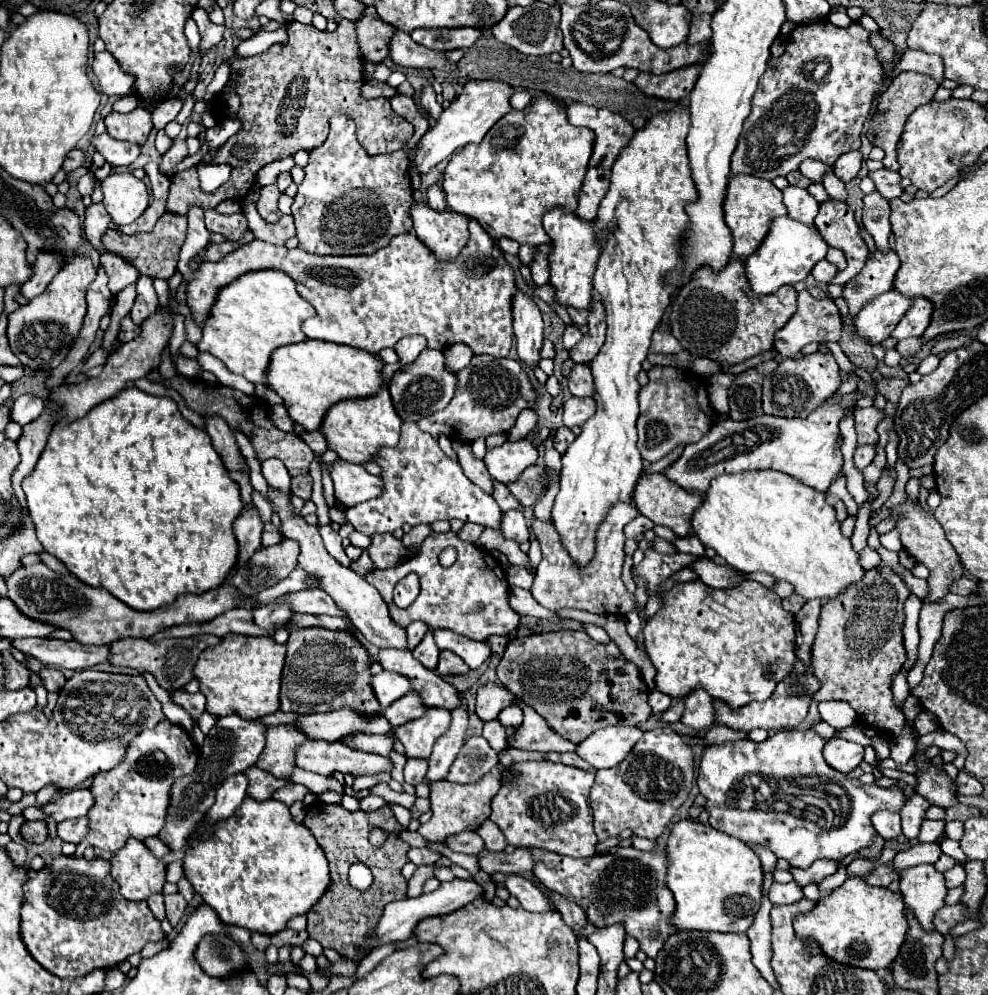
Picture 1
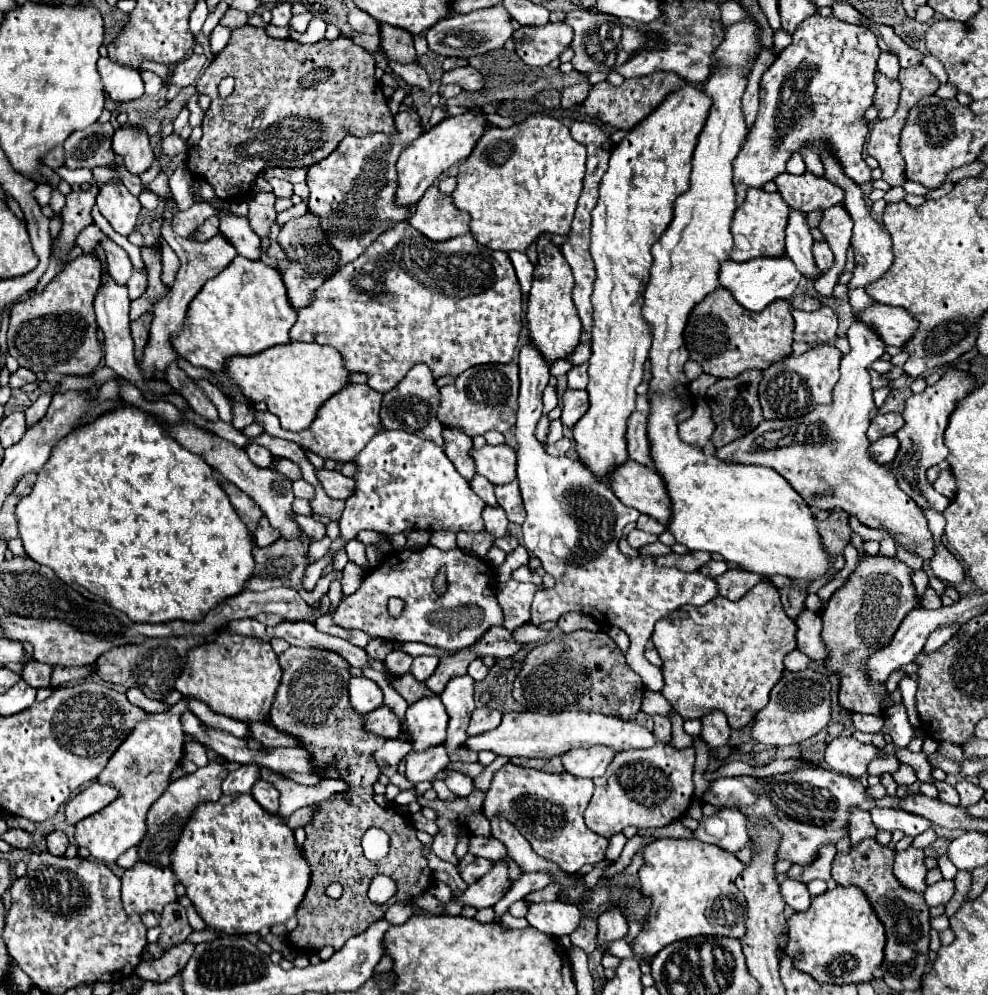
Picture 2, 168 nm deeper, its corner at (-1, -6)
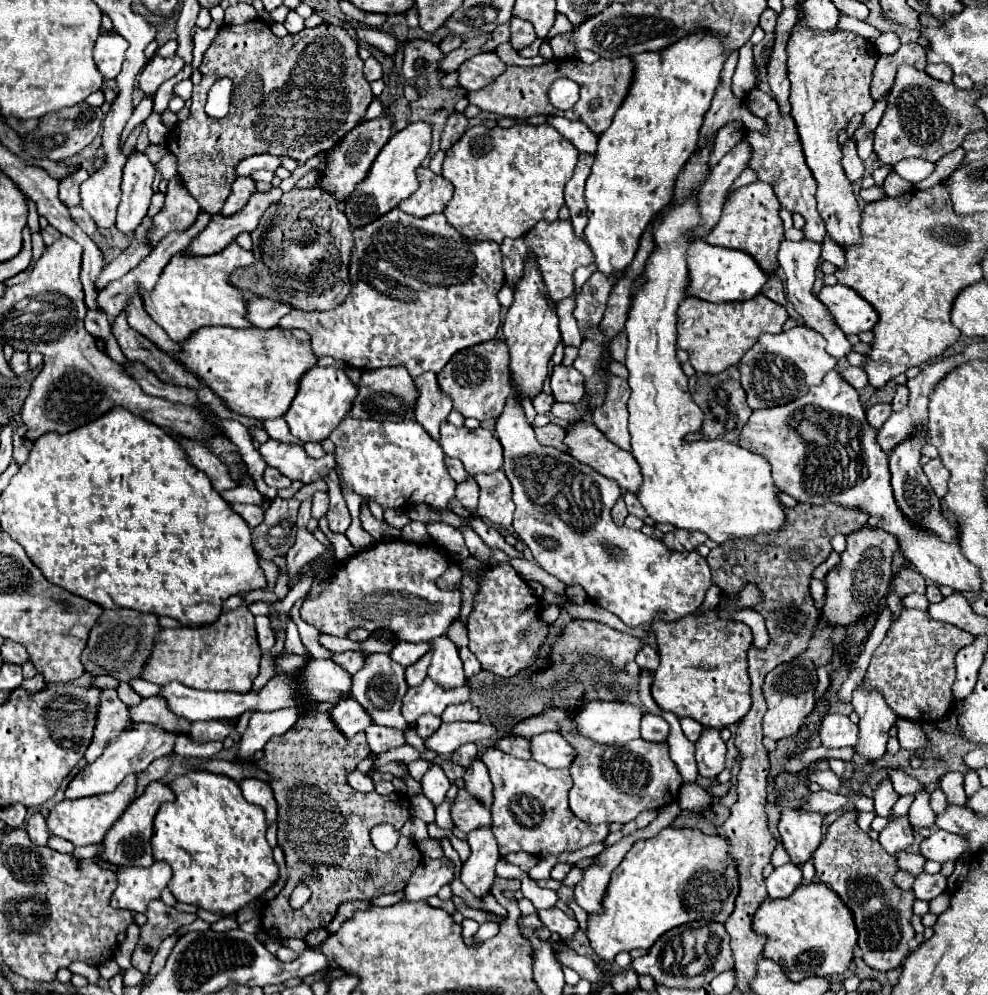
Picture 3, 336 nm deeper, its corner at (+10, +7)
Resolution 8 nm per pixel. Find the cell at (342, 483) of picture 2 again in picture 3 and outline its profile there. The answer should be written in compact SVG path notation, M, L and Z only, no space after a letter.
M268 440L258 450L268 466L278 468L290 480L300 480L304 484L324 480L326 474L336 468L334 456L326 454L316 460L316 458L310 458L304 452L304 448L298 444L284 444L278 440Z

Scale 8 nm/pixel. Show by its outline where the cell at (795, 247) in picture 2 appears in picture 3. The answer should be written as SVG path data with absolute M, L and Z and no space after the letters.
M806 239L799 242L784 240L784 242L780 244L780 250L778 250L778 264L780 264L780 268L782 268L784 274L786 274L788 300L794 304L794 310L804 318L804 324L806 324L808 328L818 330L818 332L826 338L826 342L828 342L826 350L828 350L832 356L842 358L842 356L850 354L850 352L852 352L852 344L846 340L844 332L840 332L840 328L836 328L836 326L832 324L832 316L826 312L824 304L820 304L820 302L816 300L816 296L812 294L814 272L816 272L816 268L820 266L820 244Z

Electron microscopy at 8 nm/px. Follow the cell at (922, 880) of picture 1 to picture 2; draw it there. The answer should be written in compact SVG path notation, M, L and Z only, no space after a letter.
M909 847L905 851L897 851L895 853L895 863L893 863L893 873L899 879L899 883L915 893L923 893L925 891L925 875L927 875L927 867L925 867L925 855L923 849L915 849Z

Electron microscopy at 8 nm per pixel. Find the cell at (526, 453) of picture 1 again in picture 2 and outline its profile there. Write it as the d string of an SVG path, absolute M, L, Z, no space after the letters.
M483 445L481 449L471 449L471 457L475 461L475 471L489 479L493 485L505 485L515 481L515 451L507 445Z

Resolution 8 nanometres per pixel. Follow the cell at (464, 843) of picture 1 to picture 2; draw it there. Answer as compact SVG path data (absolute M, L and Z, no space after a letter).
M473 835L471 843L469 843L469 853L475 857L485 857L485 859L507 859L507 849L505 845L495 839L495 837L481 837L481 835Z

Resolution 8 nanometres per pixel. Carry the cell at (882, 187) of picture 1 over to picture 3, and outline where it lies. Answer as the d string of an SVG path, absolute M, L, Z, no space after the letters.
M890 170L888 178L886 178L884 184L882 184L882 190L884 190L886 196L898 196L898 194L904 194L904 192L912 190L912 184L906 182L904 178L900 178L894 170Z

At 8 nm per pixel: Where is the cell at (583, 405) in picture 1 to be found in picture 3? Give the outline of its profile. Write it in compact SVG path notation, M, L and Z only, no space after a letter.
M554 366L552 370L552 394L556 402L576 404L580 396L584 396L584 380L580 380L580 372L568 366Z

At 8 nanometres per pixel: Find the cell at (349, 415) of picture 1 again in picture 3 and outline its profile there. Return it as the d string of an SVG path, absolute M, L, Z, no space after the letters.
M314 366L300 380L298 394L296 394L290 410L286 412L284 420L288 422L290 432L296 438L300 438L302 442L322 442L350 414L356 394L358 394L358 386L348 378L348 374L344 370Z

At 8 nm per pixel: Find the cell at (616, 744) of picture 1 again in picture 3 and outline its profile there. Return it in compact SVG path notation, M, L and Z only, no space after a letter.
M544 732L532 740L532 756L548 768L570 768L576 758L574 746L556 732Z

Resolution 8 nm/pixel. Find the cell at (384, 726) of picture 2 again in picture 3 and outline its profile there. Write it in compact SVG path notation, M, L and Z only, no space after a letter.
M346 698L346 700L340 700L340 704L336 704L330 712L334 724L348 736L352 738L354 734L362 732L364 728L372 726L372 718L370 714L362 708L360 702L356 702L354 698Z

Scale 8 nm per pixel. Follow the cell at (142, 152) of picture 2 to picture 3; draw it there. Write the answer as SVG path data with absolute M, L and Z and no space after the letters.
M134 150L124 166L122 176L122 202L116 216L120 232L134 232L148 212L152 200L154 166L146 154Z

